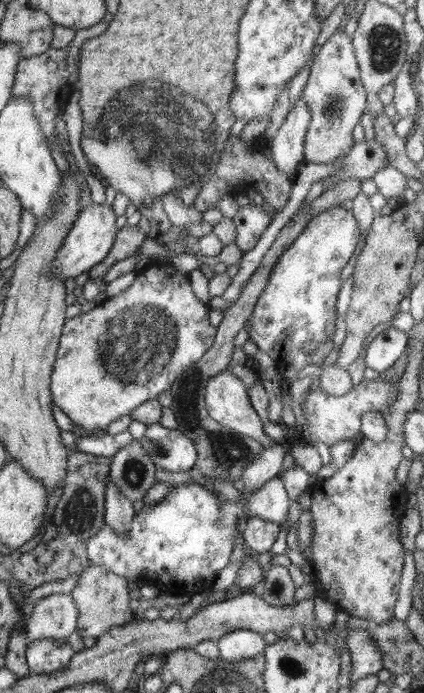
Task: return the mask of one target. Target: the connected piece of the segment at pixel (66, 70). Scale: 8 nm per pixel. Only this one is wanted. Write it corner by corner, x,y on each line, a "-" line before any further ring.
102,20
100,24
95,24
93,27
78,29
75,31
75,37
67,48
57,49
51,46
46,52
38,56
22,57
19,60
15,72
12,98
26,98
32,103
34,116
40,125
46,142
48,142
49,136
54,136
55,142
62,148
55,129
56,121
54,121
54,118
56,118
58,110
64,112
71,94
76,90
74,85
79,82
80,49
83,42
102,34
106,30
106,26
108,26
108,22

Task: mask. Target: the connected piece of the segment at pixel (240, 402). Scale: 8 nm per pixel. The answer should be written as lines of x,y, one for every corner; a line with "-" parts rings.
230,370
216,374
216,376
212,376
208,380
205,389
205,407
208,414
218,424
221,424
223,427
230,427
232,431
238,432
238,434
256,440
264,448
276,446
279,442
285,446
280,439
271,440
266,435
263,429
264,423
254,410
244,384

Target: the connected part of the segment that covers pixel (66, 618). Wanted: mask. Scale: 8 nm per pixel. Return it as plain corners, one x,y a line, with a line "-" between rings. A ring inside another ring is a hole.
55,593
35,602
25,623
28,641
67,639
76,631
78,609
70,593

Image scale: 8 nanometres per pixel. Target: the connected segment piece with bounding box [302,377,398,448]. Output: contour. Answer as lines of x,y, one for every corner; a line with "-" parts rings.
379,377
374,381
362,381
342,396
328,394
321,389
310,390
302,407
310,429
309,445
315,446
320,441
330,448
340,441
353,441
361,432
361,418
364,414
370,411
380,412
386,407
391,407
397,399
397,389
398,384
394,381

